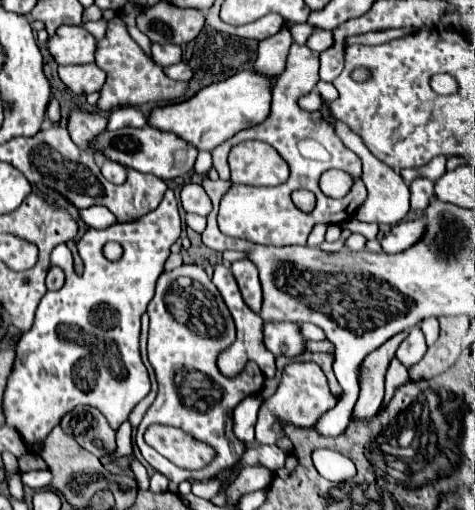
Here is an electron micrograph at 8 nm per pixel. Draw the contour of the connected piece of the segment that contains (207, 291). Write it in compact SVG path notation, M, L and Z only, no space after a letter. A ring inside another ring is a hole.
M182 264L172 272L164 272L158 278L156 296L148 306L148 316L150 316L148 360L156 374L158 396L146 410L136 430L136 444L144 460L150 466L154 466L160 474L164 474L170 480L170 490L176 492L178 484L184 480L206 480L218 474L218 470L234 468L240 462L246 448L232 434L232 410L240 400L262 390L264 380L258 366L246 366L246 370L232 380L224 378L218 372L216 356L234 342L236 328L218 288L212 284L212 280L202 268L196 266L190 268ZM150 424L166 424L184 430L196 440L212 446L216 450L214 460L200 470L176 468L170 460L154 452L144 442L142 434Z

